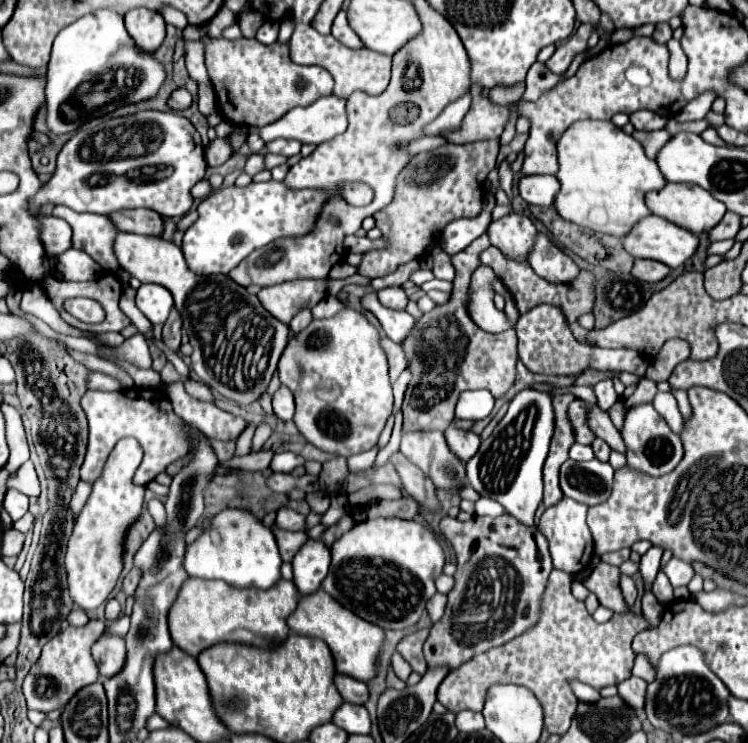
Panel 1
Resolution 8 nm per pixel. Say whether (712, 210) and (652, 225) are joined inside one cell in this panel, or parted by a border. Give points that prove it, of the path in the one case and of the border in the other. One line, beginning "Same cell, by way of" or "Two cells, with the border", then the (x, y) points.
Two cells, with the border (653, 214), (668, 219), (669, 222), (676, 223), (677, 226), (684, 227), (684, 229), (698, 236)

